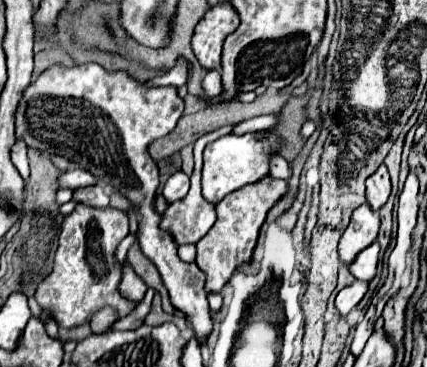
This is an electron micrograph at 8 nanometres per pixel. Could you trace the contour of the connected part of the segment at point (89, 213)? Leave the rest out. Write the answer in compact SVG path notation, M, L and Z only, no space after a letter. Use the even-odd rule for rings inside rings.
M79 203L73 213L63 219L53 273L43 279L35 293L39 305L53 309L57 325L67 329L77 327L89 321L101 307L117 309L119 317L135 309L135 303L119 295L121 267L115 261L115 249L125 235L129 235L129 219L123 211L113 207L93 209Z

